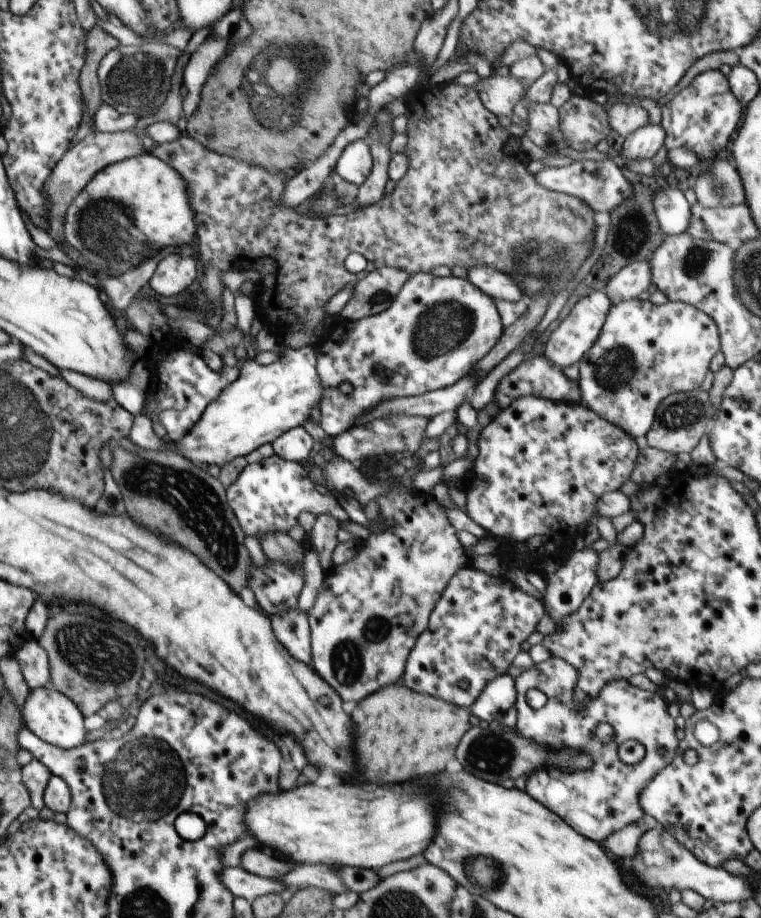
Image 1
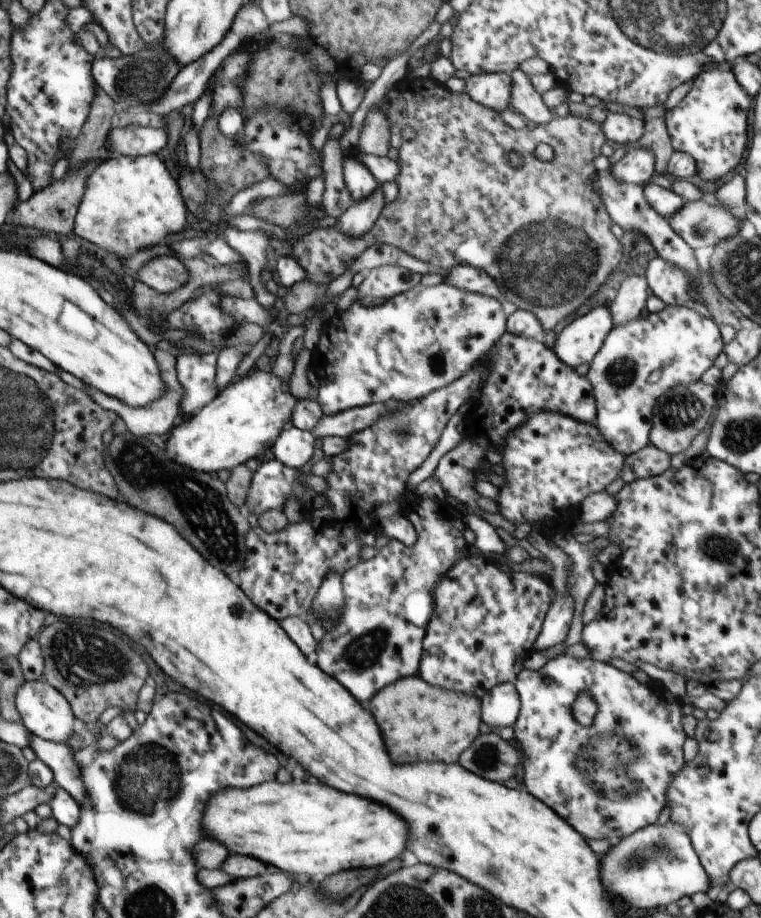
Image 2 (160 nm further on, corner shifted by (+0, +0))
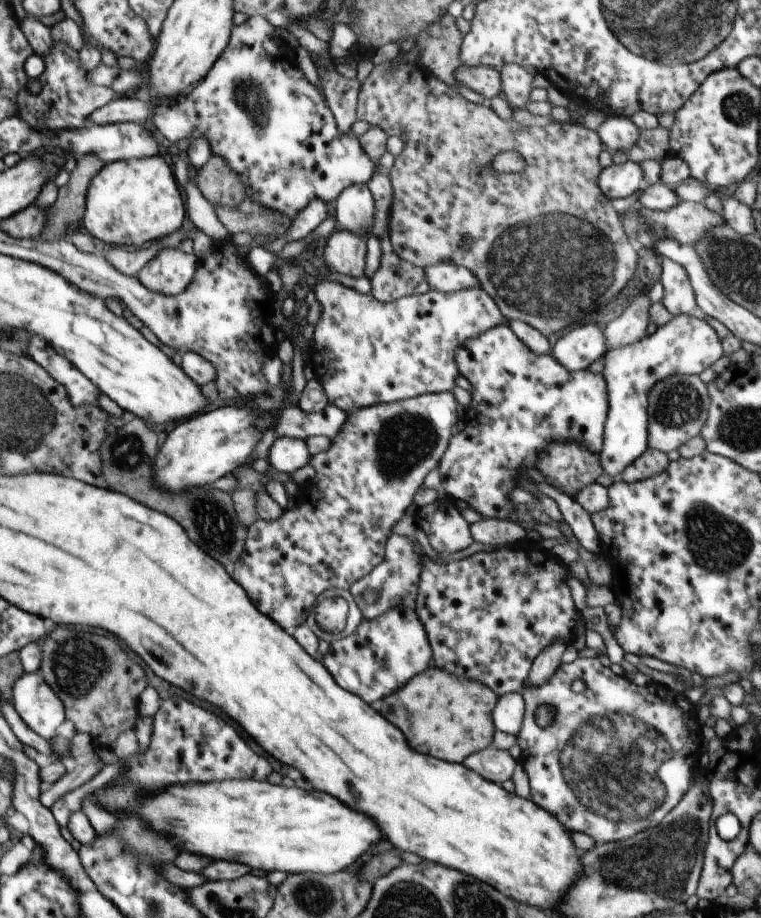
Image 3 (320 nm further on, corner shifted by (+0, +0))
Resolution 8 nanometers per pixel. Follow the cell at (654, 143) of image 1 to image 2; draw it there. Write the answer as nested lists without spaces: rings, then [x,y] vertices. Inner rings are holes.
[[[634,149],[608,169],[610,175],[626,184],[651,182],[655,174],[655,158],[650,149]]]

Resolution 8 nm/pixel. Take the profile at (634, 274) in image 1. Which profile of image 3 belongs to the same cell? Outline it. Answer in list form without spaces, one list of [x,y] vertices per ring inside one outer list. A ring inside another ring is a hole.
[[[639,294],[623,314],[608,323],[603,335],[607,352],[642,340],[648,331],[650,300]]]

